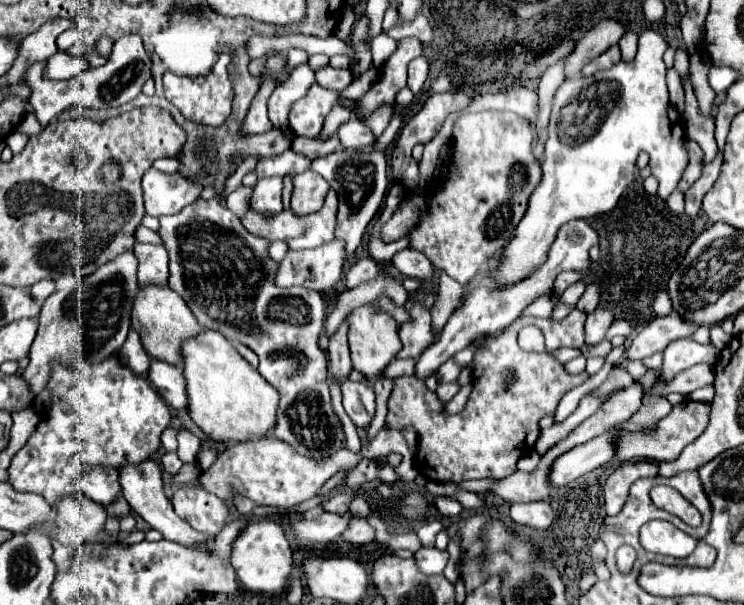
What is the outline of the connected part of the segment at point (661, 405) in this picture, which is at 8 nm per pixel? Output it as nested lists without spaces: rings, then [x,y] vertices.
[[[644,396],[642,408],[628,422],[624,422],[620,426],[624,426],[626,430],[646,430],[646,428],[654,430],[656,422],[662,416],[670,414],[670,410],[672,410],[672,404],[668,400],[664,400],[662,396]]]

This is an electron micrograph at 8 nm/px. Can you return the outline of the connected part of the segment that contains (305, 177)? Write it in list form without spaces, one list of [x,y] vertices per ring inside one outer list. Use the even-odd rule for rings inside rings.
[[[306,170],[294,178],[294,192],[292,192],[292,210],[298,216],[306,216],[310,212],[318,212],[326,192],[330,190],[330,184],[314,174],[312,170]]]

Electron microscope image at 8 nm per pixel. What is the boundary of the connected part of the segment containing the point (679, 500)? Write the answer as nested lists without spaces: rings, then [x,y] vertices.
[[[654,486],[650,490],[650,498],[658,508],[677,516],[689,526],[700,526],[702,522],[701,514],[690,502],[680,496],[674,488],[670,488],[670,486]]]

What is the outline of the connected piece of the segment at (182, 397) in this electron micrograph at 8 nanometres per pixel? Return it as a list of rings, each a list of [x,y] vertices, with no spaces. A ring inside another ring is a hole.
[[[152,360],[150,370],[148,370],[148,378],[152,382],[152,386],[160,392],[160,396],[166,400],[166,404],[170,404],[176,410],[186,412],[186,378],[182,374],[180,366],[172,366],[168,362],[160,362],[160,360]]]

